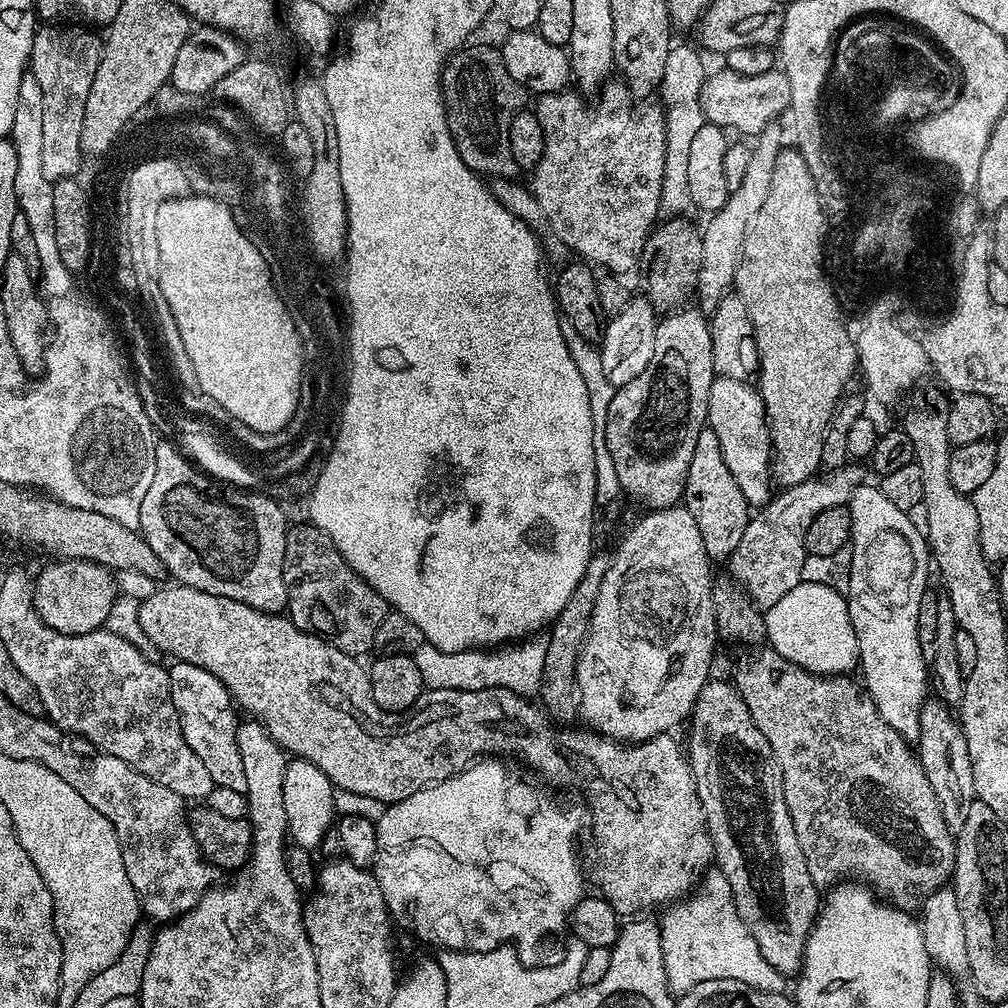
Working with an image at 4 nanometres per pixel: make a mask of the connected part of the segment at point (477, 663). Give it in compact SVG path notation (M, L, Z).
M544 634L527 637L511 646L497 646L491 650L471 648L447 652L438 650L438 646L425 642L418 646L411 658L422 673L422 682L428 690L510 690L525 698L539 693L542 670L546 664L546 646L548 637Z

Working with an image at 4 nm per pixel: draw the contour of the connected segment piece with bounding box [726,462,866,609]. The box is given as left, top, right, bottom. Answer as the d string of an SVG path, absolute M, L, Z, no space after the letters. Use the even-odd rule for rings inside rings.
M849 462L840 468L833 468L823 474L817 474L810 480L804 480L793 488L786 488L776 493L768 503L759 509L760 512L751 517L746 526L746 534L742 534L742 542L738 542L738 550L727 561L731 579L735 580L753 601L762 602L765 609L774 606L778 598L790 594L794 586L803 581L803 562L806 557L804 539L806 526L814 522L822 510L830 510L834 506L845 506L854 494L858 485L865 483L866 476L856 462Z

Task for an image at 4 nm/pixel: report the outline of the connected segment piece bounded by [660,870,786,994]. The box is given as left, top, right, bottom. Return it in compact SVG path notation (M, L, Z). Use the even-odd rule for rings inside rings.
M718 871L704 876L700 893L676 905L662 920L660 937L664 940L664 969L673 994L689 992L698 982L737 980L746 982L754 990L784 992L785 977L762 958L758 942L750 934L746 922L734 906L730 882Z

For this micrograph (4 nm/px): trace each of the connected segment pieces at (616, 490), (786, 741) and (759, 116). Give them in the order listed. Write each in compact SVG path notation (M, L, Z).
M563 316L559 320L559 329L562 330L567 349L570 350L570 356L574 360L578 374L581 375L582 382L585 383L586 392L589 395L591 417L594 419L595 502L600 514L603 514L605 522L612 524L620 514L620 500L623 488L618 481L618 474L615 473L614 460L610 455L609 448L606 446L604 434L606 415L609 413L610 404L617 389L603 371L599 349L591 341L582 338L578 330L575 329L574 324Z
M760 646L749 656L744 656L736 664L736 680L734 687L746 702L746 710L750 710L750 718L758 730L762 730L762 738L770 742L772 753L776 755L776 765L780 767L780 777L784 787L786 806L790 810L790 822L794 822L794 834L798 834L798 846L802 846L802 858L806 858L806 870L810 870L810 878L817 889L828 890L833 886L848 881L863 882L876 893L877 897L891 902L901 910L919 909L924 899L930 894L941 891L951 881L956 870L956 842L953 829L944 821L944 812L940 809L940 799L934 794L930 782L926 778L924 768L920 765L917 753L910 749L909 741L894 730L878 714L878 710L870 695L859 683L856 684L844 674L817 674L800 668L794 662L782 658L770 646Z
M727 70L716 72L705 79L700 95L704 119L709 124L731 130L737 128L748 138L756 138L768 124L777 119L780 111L785 111L790 102L790 82L786 82L783 71L773 70L757 76L743 76Z

